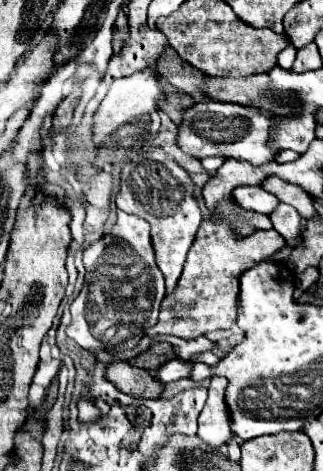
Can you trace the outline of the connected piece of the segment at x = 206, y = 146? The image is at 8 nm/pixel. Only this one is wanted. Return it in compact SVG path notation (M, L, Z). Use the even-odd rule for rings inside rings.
M196 102L186 114L180 124L178 132L178 146L194 156L204 158L201 160L204 169L213 173L218 169L226 158L246 160L252 166L264 166L276 160L280 150L270 148L270 134L274 132L276 120L272 114L266 114L252 106L232 104L232 102ZM206 156L217 156L207 157ZM224 156L224 157L221 157Z

